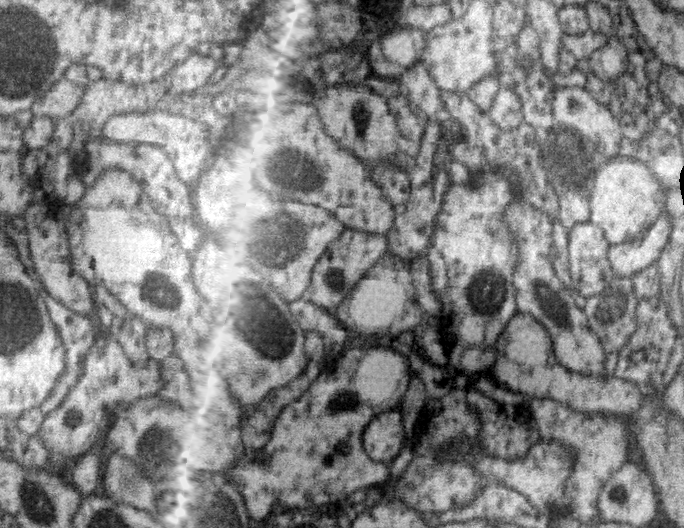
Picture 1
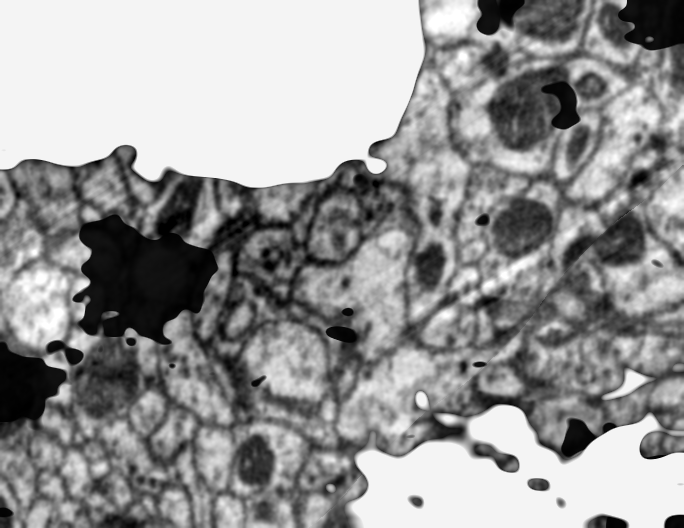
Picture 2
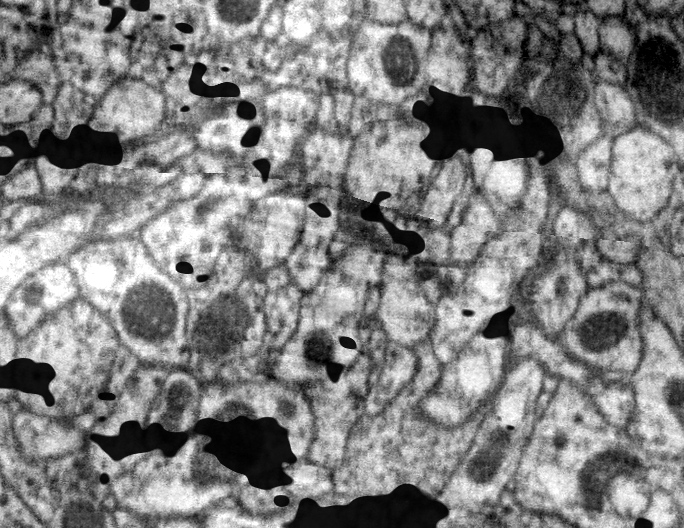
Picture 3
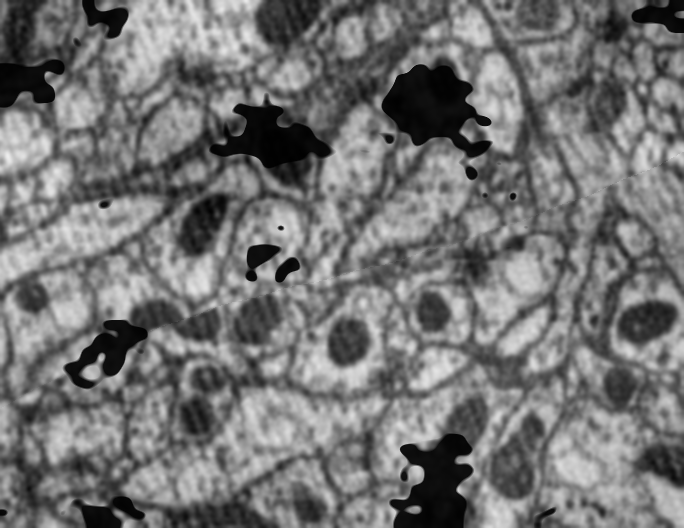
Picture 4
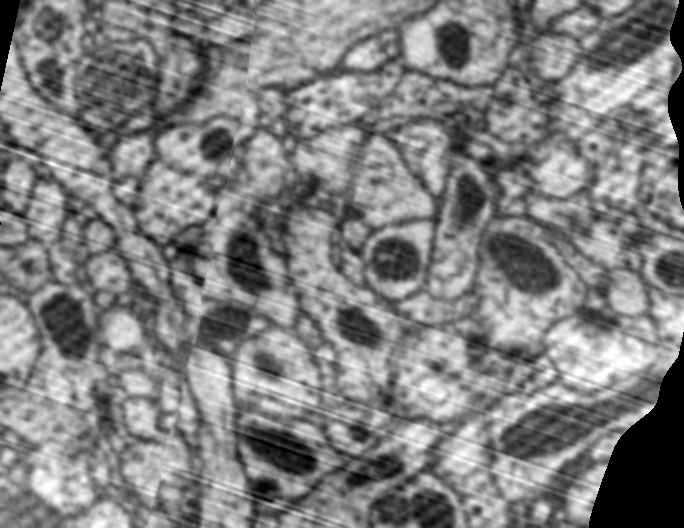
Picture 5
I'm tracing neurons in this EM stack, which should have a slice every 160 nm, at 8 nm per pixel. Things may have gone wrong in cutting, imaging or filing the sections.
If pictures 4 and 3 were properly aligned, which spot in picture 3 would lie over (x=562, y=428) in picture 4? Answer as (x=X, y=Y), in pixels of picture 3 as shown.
(x=528, y=434)

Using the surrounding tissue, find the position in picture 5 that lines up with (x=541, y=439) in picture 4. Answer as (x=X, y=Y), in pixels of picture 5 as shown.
(x=543, y=185)

